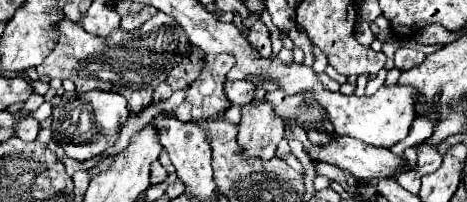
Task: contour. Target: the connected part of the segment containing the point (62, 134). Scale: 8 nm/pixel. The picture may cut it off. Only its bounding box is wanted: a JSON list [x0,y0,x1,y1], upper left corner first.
[53,92,129,160]

